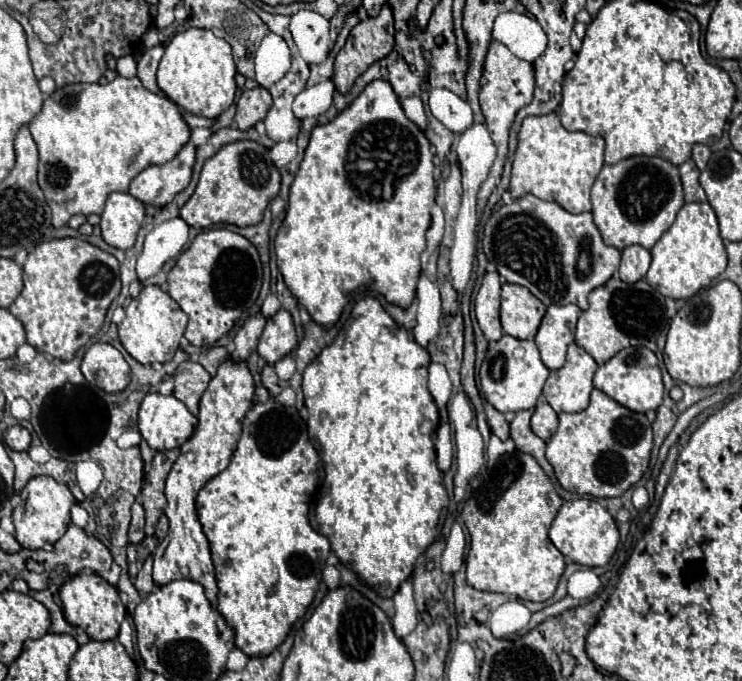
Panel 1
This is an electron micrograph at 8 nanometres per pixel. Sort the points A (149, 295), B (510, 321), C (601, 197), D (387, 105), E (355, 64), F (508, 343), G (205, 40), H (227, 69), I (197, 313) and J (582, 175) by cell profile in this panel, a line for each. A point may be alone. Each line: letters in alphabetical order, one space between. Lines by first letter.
A
B
C
D
E
F
G H
I
J

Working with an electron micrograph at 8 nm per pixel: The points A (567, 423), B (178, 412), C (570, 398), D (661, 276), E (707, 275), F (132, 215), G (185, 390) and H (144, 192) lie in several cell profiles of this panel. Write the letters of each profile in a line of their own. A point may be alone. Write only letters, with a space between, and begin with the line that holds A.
A
B
C
D E
F
G
H

